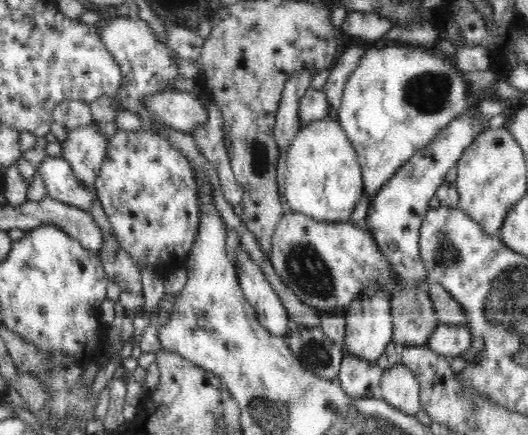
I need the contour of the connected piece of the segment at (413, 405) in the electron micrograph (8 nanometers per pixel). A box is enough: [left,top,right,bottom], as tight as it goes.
[378,363,421,415]

